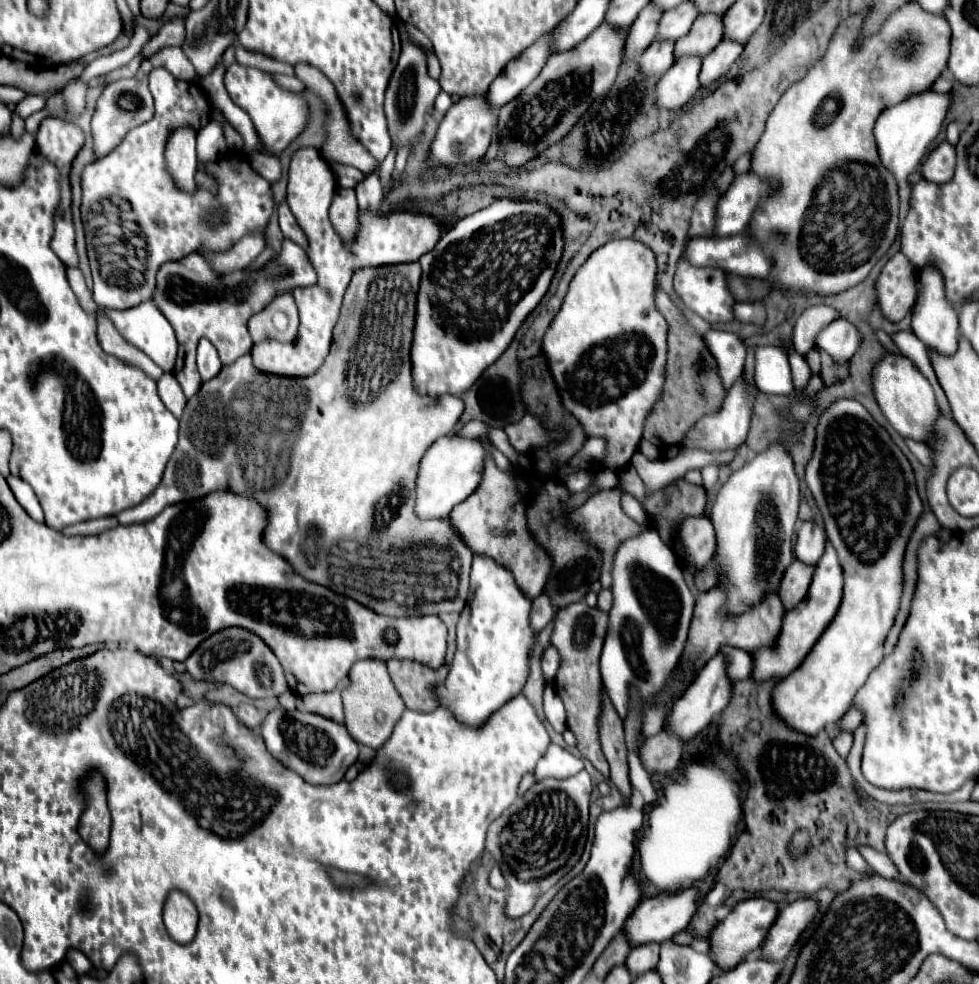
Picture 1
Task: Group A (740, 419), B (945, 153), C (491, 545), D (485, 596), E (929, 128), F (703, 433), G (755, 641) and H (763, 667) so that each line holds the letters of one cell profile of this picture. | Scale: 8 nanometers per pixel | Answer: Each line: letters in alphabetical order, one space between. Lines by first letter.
A F
B
C
D
E
G
H

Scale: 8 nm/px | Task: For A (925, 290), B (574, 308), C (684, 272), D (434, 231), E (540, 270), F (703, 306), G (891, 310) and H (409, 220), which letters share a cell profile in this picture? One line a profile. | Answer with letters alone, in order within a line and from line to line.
A
B
C F
D H
E
G

